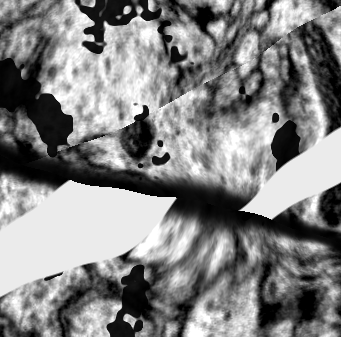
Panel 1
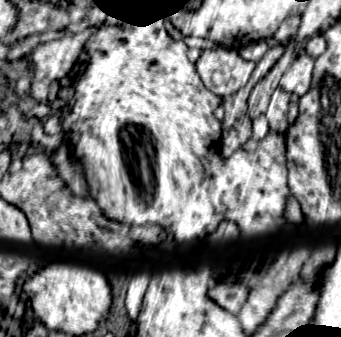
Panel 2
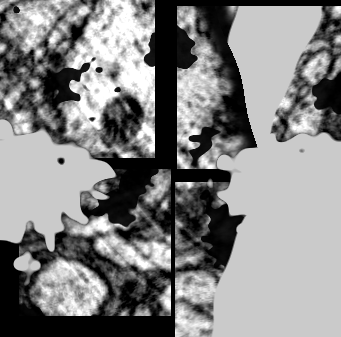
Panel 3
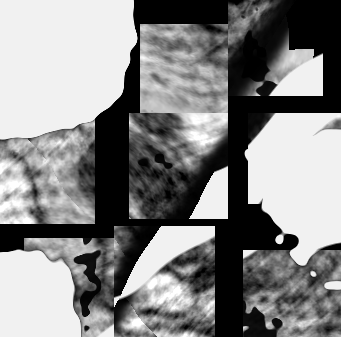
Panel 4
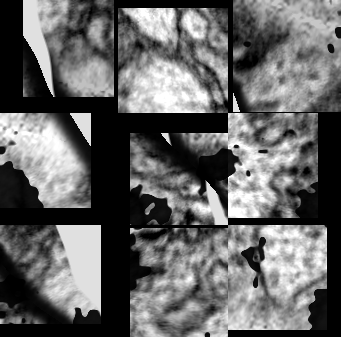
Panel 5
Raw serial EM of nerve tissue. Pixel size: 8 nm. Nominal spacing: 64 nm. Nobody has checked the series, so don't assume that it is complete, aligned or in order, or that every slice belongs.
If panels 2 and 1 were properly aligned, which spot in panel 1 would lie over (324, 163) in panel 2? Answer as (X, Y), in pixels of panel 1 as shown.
(326, 112)

